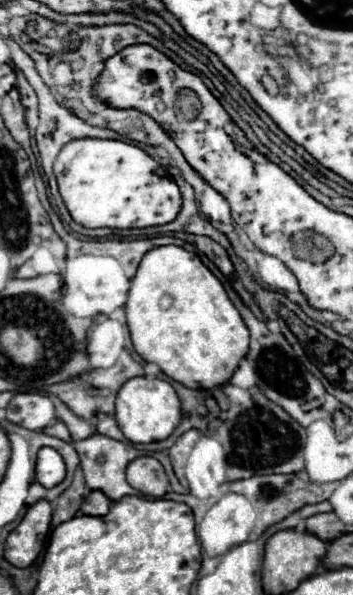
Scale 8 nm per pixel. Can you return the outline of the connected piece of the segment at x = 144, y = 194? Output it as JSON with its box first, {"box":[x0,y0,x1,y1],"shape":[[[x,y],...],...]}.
{"box":[53,138,181,228],"shape":[[[75,138],[69,146],[61,148],[53,164],[59,194],[71,218],[85,228],[147,228],[173,222],[181,210],[181,194],[165,168],[153,160],[145,150],[121,140],[103,138]]]}

